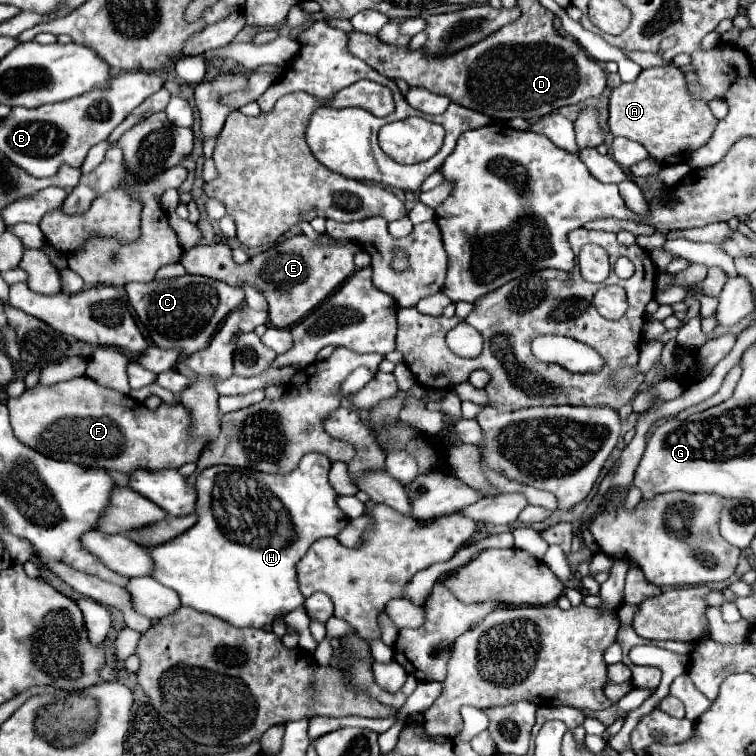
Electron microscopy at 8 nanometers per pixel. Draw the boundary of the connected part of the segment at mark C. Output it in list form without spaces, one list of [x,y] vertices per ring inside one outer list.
[[[190,274],[174,280],[152,280],[146,284],[130,282],[126,284],[126,294],[138,314],[138,320],[144,322],[150,340],[158,348],[180,350],[180,358],[176,360],[174,370],[190,380],[196,380],[198,374],[192,368],[186,368],[186,356],[206,348],[222,318],[232,310],[240,308],[244,302],[244,290],[232,288],[220,280]]]

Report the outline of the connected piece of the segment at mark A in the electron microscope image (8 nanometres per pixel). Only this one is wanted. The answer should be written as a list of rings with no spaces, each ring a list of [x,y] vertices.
[[[676,66],[642,70],[632,84],[614,88],[608,104],[608,128],[612,136],[640,142],[660,164],[686,162],[694,150],[710,140],[716,124],[718,120],[712,116],[708,104],[688,94],[684,74]]]

